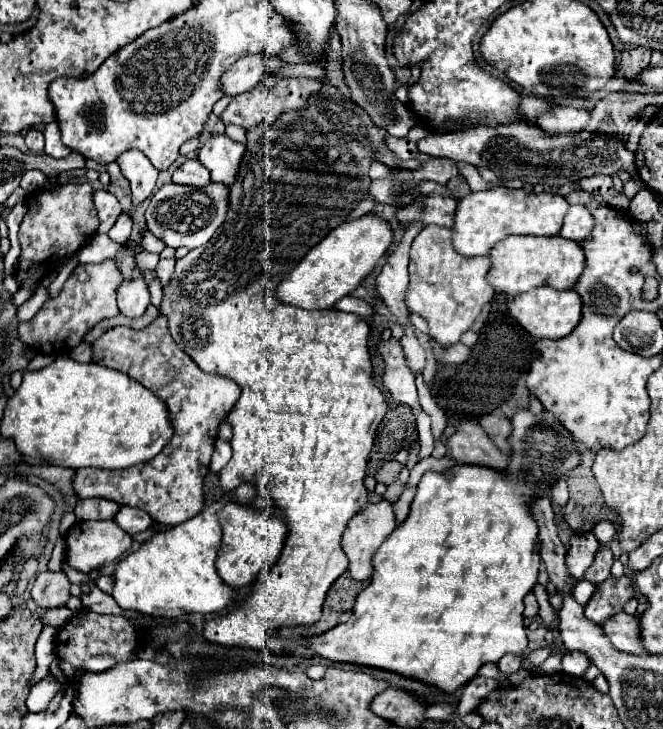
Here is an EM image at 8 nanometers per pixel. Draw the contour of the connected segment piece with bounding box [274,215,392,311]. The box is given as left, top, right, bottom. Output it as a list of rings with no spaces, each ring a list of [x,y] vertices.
[[[364,215],[356,221],[346,221],[340,227],[332,229],[314,249],[306,253],[306,257],[288,273],[276,287],[274,295],[282,303],[316,311],[316,309],[332,309],[332,305],[354,291],[360,281],[376,267],[386,249],[392,243],[392,229],[386,221]]]

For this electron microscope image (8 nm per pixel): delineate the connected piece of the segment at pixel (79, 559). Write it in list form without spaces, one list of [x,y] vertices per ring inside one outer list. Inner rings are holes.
[[[76,521],[66,535],[68,563],[90,573],[118,559],[132,545],[132,537],[114,521]]]

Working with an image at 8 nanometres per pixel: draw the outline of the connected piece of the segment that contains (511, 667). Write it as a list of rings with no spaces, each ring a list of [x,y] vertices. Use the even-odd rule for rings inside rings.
[[[504,655],[500,661],[498,661],[498,667],[502,671],[504,677],[516,673],[520,669],[520,657],[514,657],[514,655]]]

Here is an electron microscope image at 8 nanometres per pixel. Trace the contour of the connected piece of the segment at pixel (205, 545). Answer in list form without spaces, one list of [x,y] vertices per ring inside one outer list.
[[[218,499],[206,505],[190,521],[156,533],[138,551],[124,557],[112,573],[114,587],[110,595],[114,601],[122,609],[162,617],[222,611],[236,593],[230,587],[222,585],[222,579],[214,567],[222,537],[218,511],[224,507],[224,503],[224,499]]]

